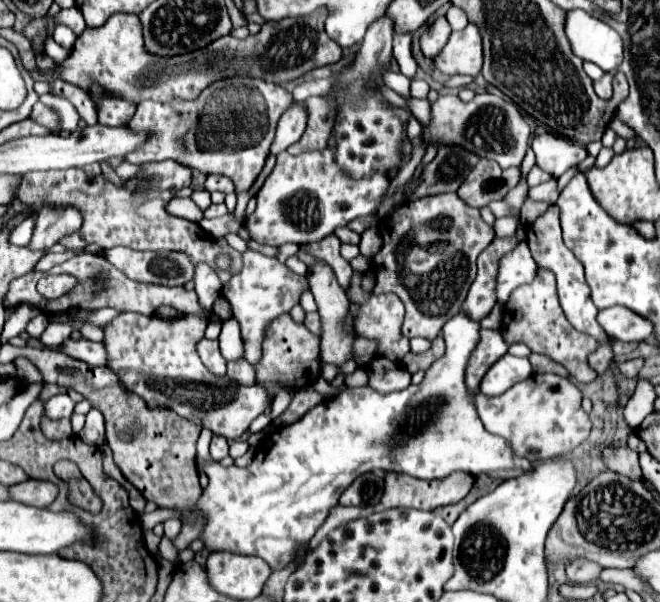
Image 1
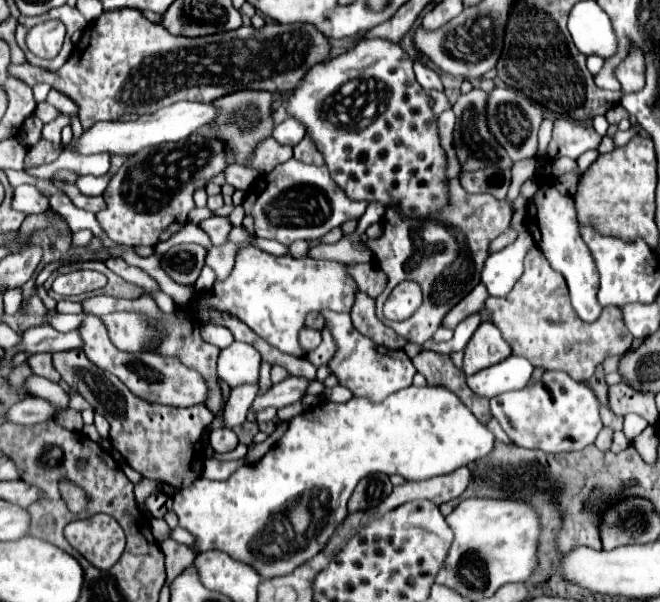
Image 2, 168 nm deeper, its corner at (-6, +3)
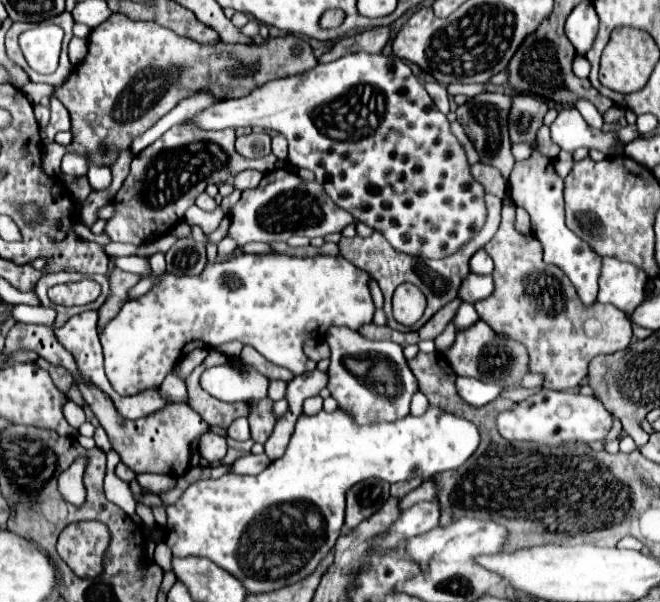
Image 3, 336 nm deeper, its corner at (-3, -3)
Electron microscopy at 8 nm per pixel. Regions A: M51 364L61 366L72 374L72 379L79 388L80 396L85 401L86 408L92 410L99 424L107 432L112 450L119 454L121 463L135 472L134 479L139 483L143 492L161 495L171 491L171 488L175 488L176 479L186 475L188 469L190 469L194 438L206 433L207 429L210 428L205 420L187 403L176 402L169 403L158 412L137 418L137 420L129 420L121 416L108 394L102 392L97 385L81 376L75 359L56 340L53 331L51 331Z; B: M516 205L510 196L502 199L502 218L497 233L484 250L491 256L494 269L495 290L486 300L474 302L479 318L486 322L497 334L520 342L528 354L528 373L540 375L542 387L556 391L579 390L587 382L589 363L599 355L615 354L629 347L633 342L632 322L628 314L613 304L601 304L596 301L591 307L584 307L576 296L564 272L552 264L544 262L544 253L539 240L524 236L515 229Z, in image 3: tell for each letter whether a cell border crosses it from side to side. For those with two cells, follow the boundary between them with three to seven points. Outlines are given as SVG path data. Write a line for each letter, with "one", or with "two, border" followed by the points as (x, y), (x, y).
A: two, border (136, 475), (141, 472), (149, 472), (168, 474), (176, 478)
B: one

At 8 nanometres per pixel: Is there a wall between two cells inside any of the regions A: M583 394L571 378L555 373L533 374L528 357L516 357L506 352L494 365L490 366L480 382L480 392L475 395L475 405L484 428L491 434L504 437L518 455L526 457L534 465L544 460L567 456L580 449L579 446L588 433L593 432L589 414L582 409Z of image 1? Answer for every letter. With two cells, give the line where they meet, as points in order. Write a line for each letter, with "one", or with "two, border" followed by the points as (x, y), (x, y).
A: two, border (533, 375), (519, 380), (497, 395), (490, 396), (480, 392)

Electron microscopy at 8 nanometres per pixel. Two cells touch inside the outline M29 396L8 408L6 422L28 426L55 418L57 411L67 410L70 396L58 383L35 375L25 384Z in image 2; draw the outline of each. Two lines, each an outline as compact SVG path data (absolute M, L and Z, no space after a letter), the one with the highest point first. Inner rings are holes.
M35 375L25 384L31 396L37 396L43 400L48 400L56 407L57 411L67 410L70 396L58 383L51 382L47 378Z
M29 395L21 402L16 402L10 406L5 413L3 416L6 422L28 426L55 418L57 409L48 400Z

